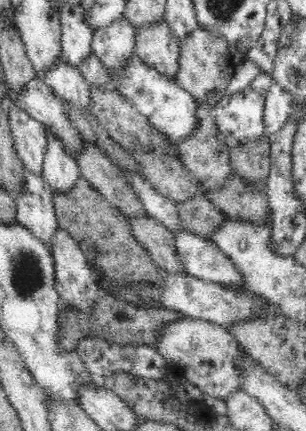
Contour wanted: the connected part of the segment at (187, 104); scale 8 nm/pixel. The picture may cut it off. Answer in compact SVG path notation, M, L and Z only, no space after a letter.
M136 53L129 57L125 67L119 67L117 71L109 69L109 88L119 92L127 101L131 102L150 121L150 125L163 133L173 144L182 143L198 127L195 111L197 103L195 98L185 91L177 82L161 75L154 67L143 63Z

